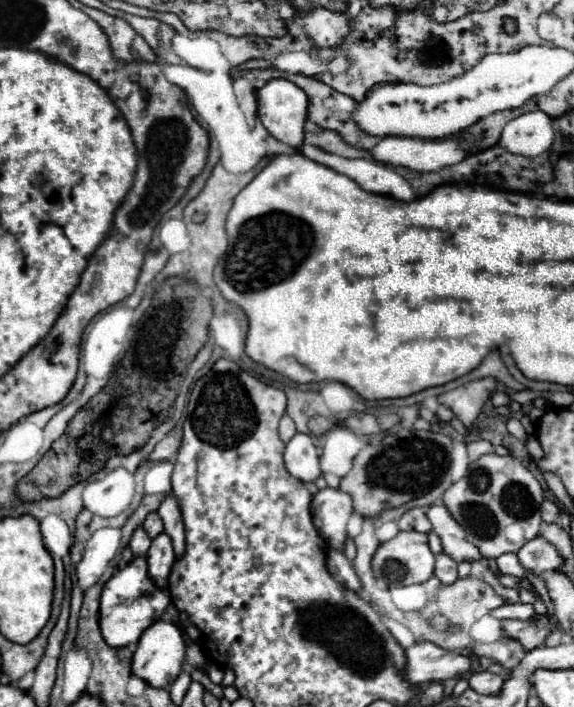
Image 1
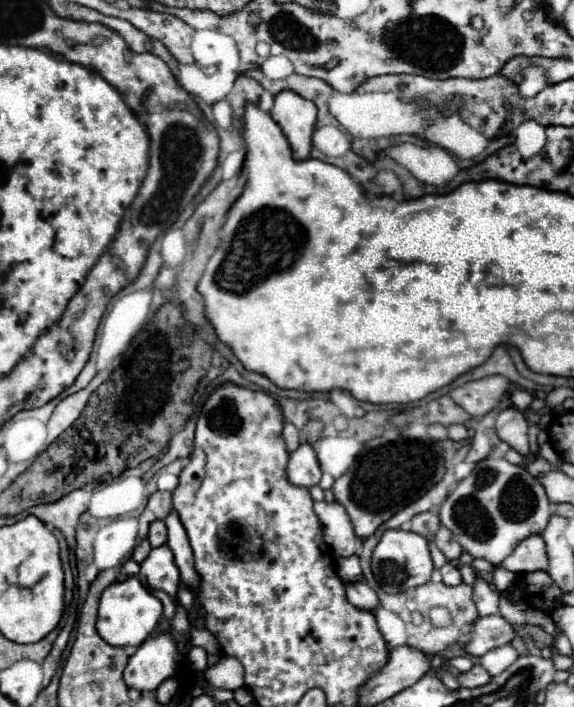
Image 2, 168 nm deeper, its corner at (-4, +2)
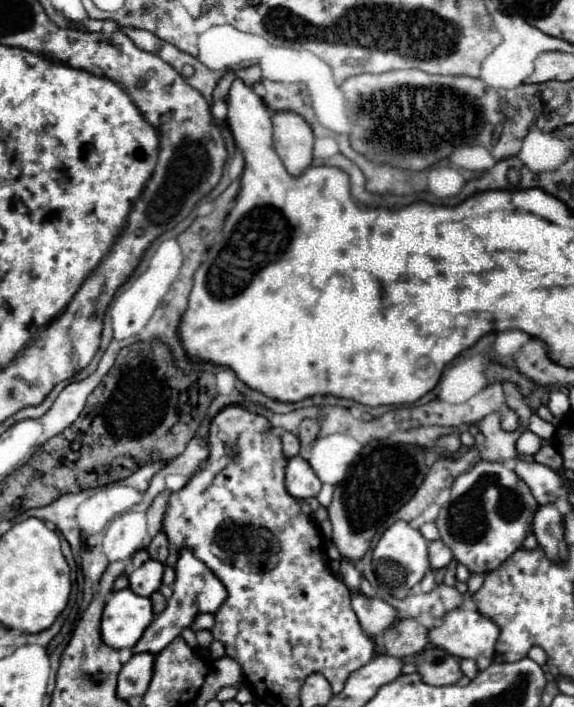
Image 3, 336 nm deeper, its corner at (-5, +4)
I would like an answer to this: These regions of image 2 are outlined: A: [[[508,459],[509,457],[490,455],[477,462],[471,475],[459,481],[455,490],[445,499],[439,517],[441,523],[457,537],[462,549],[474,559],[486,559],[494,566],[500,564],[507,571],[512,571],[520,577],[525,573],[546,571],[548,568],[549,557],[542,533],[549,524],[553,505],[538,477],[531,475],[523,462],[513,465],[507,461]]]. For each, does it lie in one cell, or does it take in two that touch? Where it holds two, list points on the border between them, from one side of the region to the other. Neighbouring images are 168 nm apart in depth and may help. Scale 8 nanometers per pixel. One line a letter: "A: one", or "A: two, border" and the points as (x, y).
A: two, border (541, 535), (532, 534), (527, 536), (500, 564)

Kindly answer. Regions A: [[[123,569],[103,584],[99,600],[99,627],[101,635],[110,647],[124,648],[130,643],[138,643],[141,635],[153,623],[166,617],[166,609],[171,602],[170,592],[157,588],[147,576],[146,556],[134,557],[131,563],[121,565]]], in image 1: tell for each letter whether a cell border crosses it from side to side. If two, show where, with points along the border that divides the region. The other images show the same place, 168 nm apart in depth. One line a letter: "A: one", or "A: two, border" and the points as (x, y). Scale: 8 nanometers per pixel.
A: one

